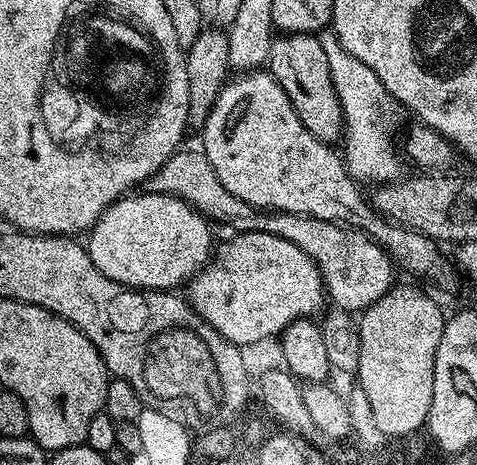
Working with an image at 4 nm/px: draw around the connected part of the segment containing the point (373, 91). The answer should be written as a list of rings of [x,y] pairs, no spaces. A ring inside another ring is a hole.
[[[332,32],[323,33],[321,40],[324,53],[328,55],[328,69],[332,71],[332,84],[336,88],[336,96],[340,100],[342,115],[346,121],[344,161],[347,170],[355,180],[361,180],[363,183],[381,184],[395,181],[400,174],[398,154],[394,151],[390,130],[382,119],[382,105],[388,102],[388,95],[380,76],[376,76],[376,72],[372,72],[368,64],[360,64],[356,56],[344,52],[338,37]]]

